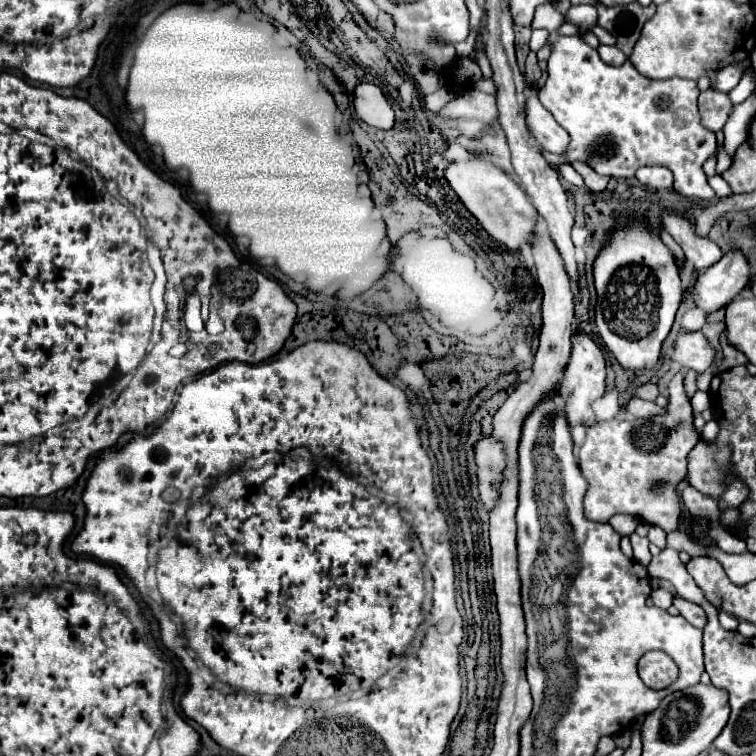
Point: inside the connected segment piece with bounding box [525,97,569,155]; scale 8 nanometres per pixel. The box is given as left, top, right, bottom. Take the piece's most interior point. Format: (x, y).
(545, 129)

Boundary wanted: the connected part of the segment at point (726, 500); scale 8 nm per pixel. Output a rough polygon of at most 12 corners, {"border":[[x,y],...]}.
{"border":[[729,477],[729,489],[719,497],[721,507],[741,505],[747,489]]}

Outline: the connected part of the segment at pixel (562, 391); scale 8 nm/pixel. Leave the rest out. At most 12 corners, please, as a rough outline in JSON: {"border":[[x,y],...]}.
{"border":[[573,335],[559,385],[569,427],[593,423],[605,393],[605,359],[589,335]]}

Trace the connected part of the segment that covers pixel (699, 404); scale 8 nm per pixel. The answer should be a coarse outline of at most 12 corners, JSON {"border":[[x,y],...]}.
{"border":[[697,391],[691,397],[695,413],[703,413],[711,407],[709,395]]}

